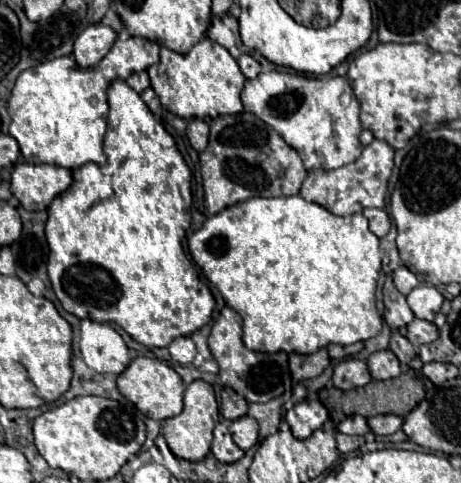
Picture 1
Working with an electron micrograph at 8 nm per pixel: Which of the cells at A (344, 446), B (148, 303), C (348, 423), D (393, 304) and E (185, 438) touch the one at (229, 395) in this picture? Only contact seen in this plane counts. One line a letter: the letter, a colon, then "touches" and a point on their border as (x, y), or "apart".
A: apart
B: apart
C: apart
D: apart
E: touches (219, 405)

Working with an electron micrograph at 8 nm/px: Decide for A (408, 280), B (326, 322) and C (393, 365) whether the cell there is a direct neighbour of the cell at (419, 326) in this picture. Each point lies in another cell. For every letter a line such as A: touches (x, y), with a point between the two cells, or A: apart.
A: apart
B: apart
C: apart

